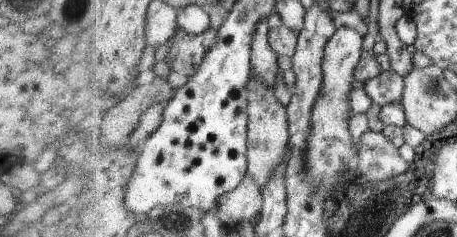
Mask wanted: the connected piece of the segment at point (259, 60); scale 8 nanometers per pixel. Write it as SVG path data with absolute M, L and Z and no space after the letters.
M263 19L255 35L253 69L263 79L263 83L275 91L277 77L282 70L279 67L279 55L270 44L270 32L268 19Z

